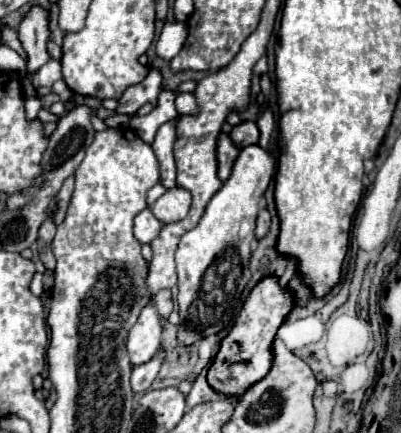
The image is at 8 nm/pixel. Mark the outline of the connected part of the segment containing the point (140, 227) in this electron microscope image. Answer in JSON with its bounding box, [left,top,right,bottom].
[133,207,163,243]

